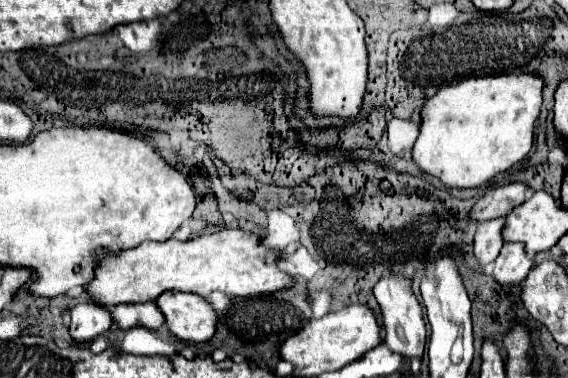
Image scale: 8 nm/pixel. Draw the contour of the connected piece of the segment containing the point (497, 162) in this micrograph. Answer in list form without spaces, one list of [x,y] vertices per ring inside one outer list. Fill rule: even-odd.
[[[529,74],[469,78],[441,88],[421,110],[421,132],[413,146],[415,164],[447,188],[479,188],[523,160],[533,146],[543,80]]]

